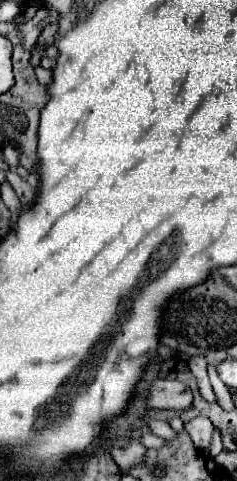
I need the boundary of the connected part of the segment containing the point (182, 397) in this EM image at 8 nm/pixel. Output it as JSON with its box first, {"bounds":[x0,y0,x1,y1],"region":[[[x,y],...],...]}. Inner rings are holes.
{"bounds":[147,380,193,410],"region":[[[155,380],[147,394],[147,408],[155,410],[185,410],[193,402],[191,390],[175,380]]]}

